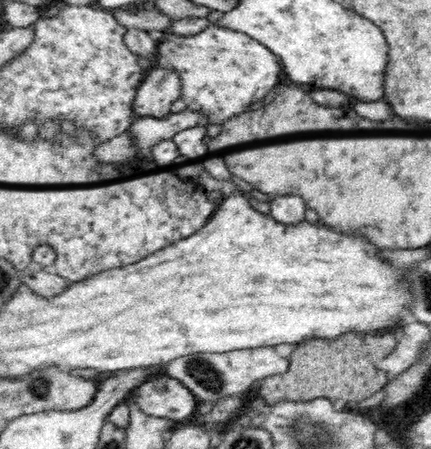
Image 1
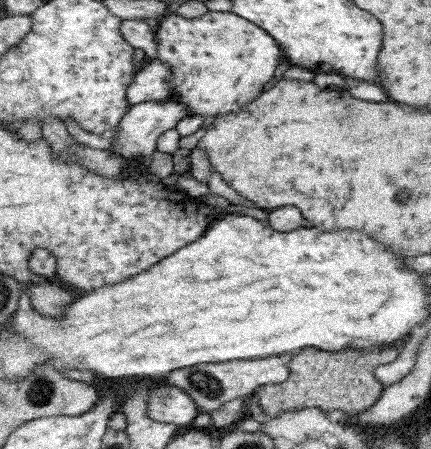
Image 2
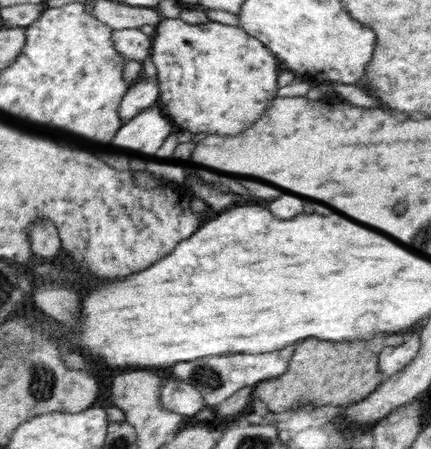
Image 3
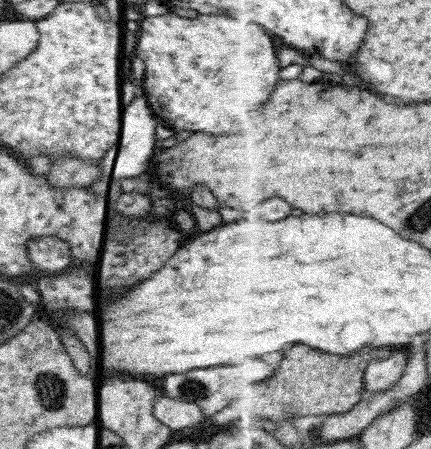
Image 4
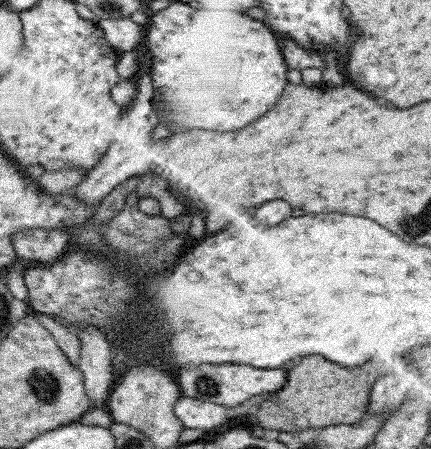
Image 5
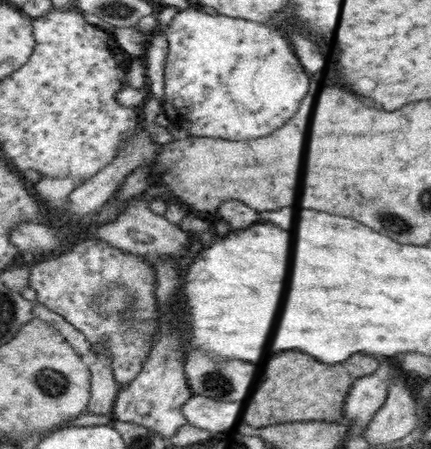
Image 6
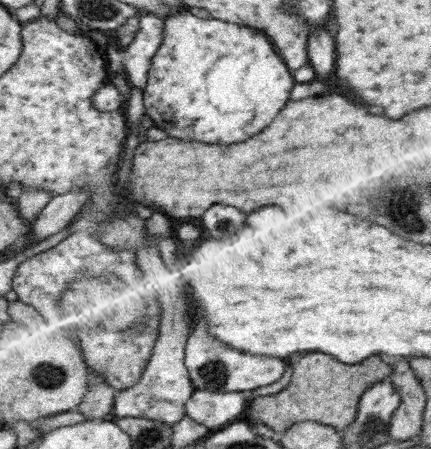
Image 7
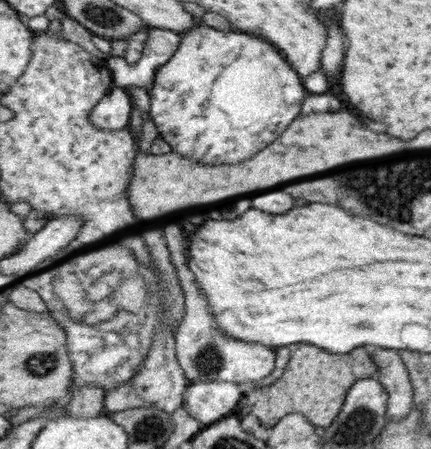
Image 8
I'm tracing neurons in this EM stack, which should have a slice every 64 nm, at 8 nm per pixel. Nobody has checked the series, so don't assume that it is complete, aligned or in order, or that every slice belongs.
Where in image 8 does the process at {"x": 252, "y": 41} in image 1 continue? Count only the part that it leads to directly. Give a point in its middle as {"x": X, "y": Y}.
{"x": 223, "y": 96}

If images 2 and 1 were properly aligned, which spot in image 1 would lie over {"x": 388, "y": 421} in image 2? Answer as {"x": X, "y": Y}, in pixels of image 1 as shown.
{"x": 388, "y": 413}

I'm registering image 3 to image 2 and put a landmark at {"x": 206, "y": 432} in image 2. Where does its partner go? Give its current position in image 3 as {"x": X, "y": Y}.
{"x": 208, "y": 425}

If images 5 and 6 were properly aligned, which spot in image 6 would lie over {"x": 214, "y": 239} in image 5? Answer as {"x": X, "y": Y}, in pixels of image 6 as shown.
{"x": 223, "y": 239}

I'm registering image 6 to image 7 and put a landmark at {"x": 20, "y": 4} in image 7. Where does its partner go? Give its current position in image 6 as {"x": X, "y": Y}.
{"x": 32, "y": 2}

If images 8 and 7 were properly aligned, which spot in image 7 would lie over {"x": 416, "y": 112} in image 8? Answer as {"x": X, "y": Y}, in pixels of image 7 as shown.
{"x": 403, "y": 93}

